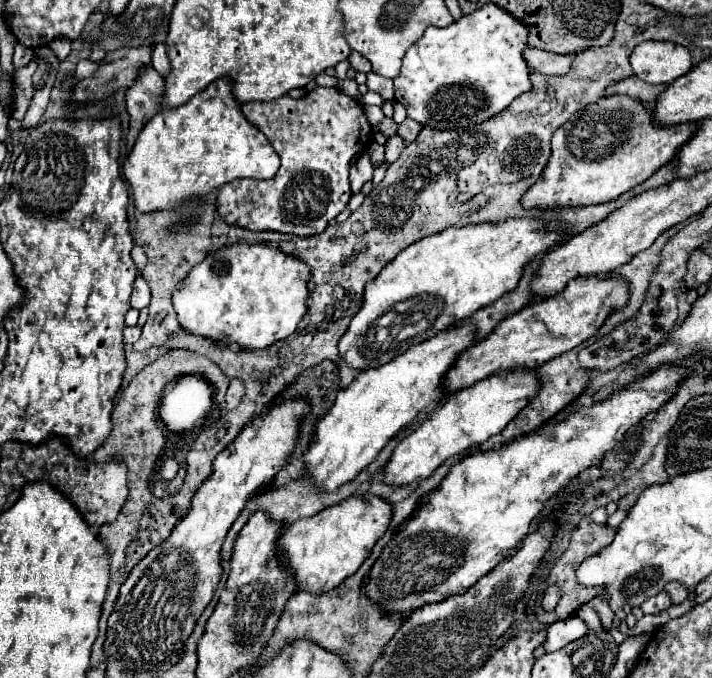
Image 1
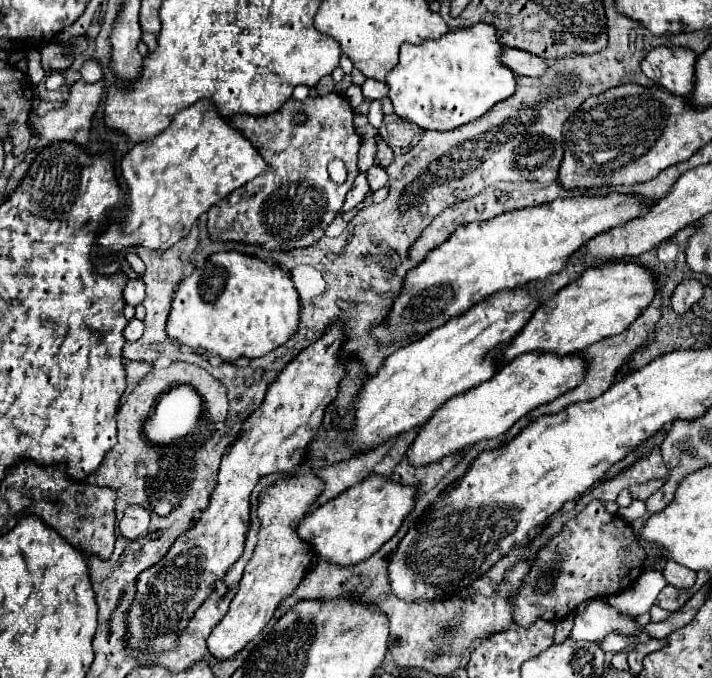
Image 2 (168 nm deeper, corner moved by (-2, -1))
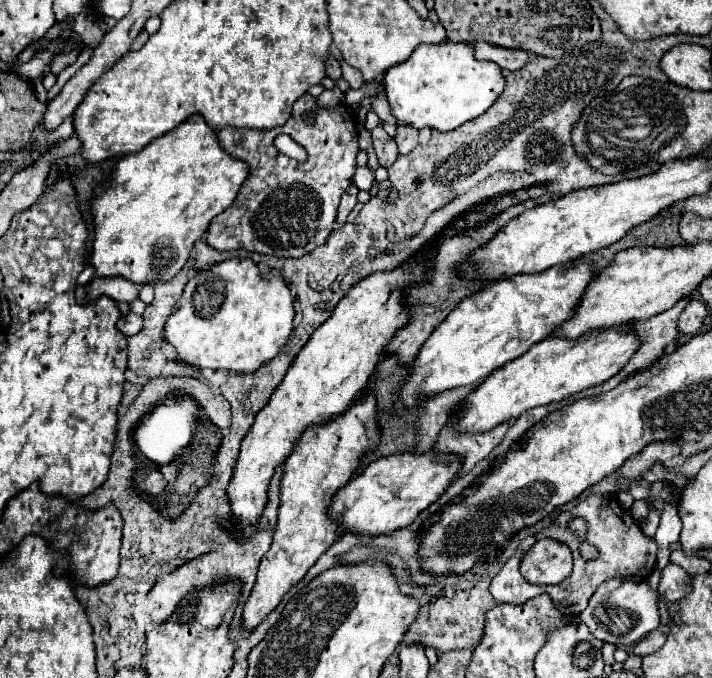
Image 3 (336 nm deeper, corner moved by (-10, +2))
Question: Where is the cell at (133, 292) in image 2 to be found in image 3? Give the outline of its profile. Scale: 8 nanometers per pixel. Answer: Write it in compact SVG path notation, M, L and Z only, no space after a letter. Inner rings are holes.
M95 278L89 282L87 294L79 296L79 302L85 304L87 300L97 300L99 296L109 296L117 302L131 302L139 296L139 288L123 278Z

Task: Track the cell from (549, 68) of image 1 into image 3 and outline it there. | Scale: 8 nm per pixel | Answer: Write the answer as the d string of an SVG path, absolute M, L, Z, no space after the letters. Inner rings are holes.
M473 42L473 50L477 60L495 62L501 70L519 70L529 60L529 54L525 50L509 50L487 42Z

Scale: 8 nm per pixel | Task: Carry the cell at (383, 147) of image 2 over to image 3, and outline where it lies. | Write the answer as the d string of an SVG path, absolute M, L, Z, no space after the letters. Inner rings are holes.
M381 124L373 130L371 138L373 138L375 154L377 154L377 158L379 158L379 166L389 168L389 166L395 162L397 154L399 154L399 152L397 152L397 144L395 144L395 140L383 130Z

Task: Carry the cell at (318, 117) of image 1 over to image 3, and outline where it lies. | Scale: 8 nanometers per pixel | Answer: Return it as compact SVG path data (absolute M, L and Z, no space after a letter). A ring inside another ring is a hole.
M303 94L293 104L293 114L281 128L223 128L217 134L227 154L249 164L249 176L235 202L211 222L207 244L219 252L243 248L247 252L279 258L299 258L321 246L333 232L339 200L351 186L357 170L355 156L359 146L355 118L347 106L321 108L313 96ZM309 116L313 116L313 122L309 122ZM279 134L287 134L303 146L307 160L299 162L279 152L275 148Z

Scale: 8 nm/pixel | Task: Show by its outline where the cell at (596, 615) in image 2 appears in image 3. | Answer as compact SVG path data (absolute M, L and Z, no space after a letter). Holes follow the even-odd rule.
M611 578L599 584L597 590L605 590L605 594L601 592L593 594L589 606L579 614L581 622L587 624L587 628L595 638L615 646L633 646L659 626L659 608L657 608L659 594L647 582Z

